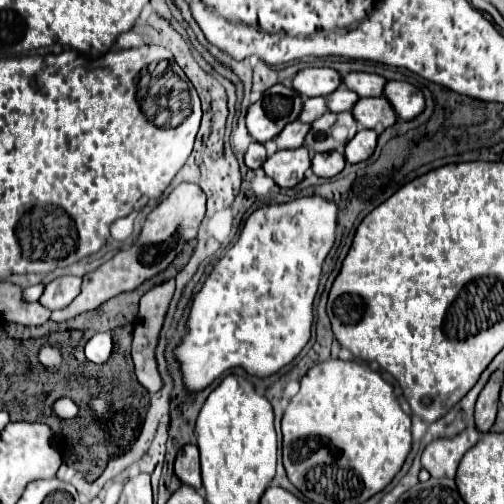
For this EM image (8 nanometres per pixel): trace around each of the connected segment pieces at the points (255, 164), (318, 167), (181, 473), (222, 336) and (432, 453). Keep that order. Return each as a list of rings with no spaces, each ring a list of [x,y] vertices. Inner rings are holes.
[[[251,143],[247,153],[245,153],[245,165],[249,169],[259,169],[265,163],[265,159],[267,159],[265,147],[261,143]]]
[[[325,151],[325,153],[317,153],[313,157],[313,165],[311,169],[315,171],[317,177],[325,177],[331,179],[335,175],[339,175],[345,169],[345,155],[339,151]]]
[[[185,445],[175,459],[175,475],[195,489],[201,487],[201,469],[199,469],[199,449],[197,445]]]
[[[317,195],[283,205],[265,205],[247,217],[239,241],[215,265],[203,289],[195,295],[187,323],[189,333],[175,349],[189,391],[205,389],[231,367],[243,367],[251,375],[267,377],[299,355],[311,335],[313,299],[319,289],[321,265],[335,241],[335,225],[337,205]]]
[[[469,425],[461,435],[455,435],[455,439],[437,439],[437,443],[429,443],[421,455],[421,463],[431,477],[455,477],[461,457],[477,443],[477,439],[477,427]]]

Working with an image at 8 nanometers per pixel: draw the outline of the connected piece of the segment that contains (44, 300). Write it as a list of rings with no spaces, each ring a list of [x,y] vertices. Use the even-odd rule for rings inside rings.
[[[73,275],[57,277],[45,285],[39,303],[51,311],[63,309],[79,295],[79,287],[81,287],[81,277],[73,277]]]

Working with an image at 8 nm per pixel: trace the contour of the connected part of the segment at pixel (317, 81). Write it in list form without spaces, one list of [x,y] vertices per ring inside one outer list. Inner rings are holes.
[[[331,67],[303,69],[293,79],[293,89],[303,97],[323,97],[341,85],[341,73]]]

